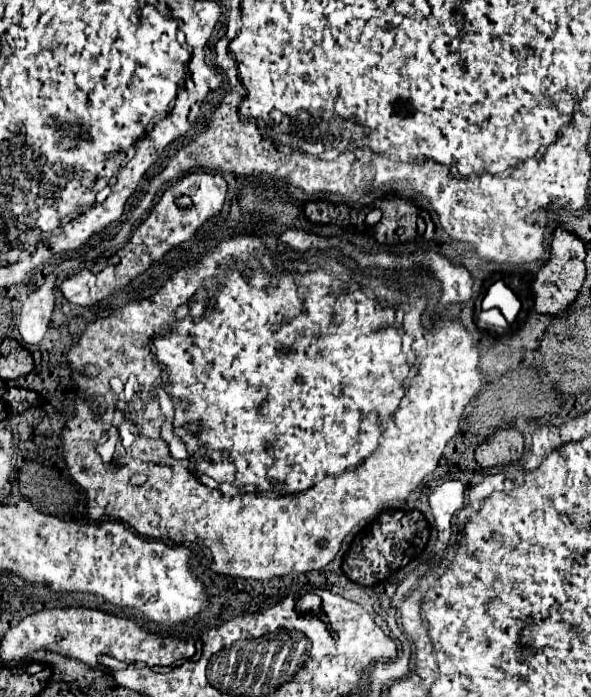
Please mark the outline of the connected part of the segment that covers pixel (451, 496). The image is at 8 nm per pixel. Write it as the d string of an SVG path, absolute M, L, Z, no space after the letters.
M459 480L443 482L435 492L429 496L429 504L435 516L437 526L437 548L445 548L451 536L451 518L453 514L463 508L465 502L465 486Z

